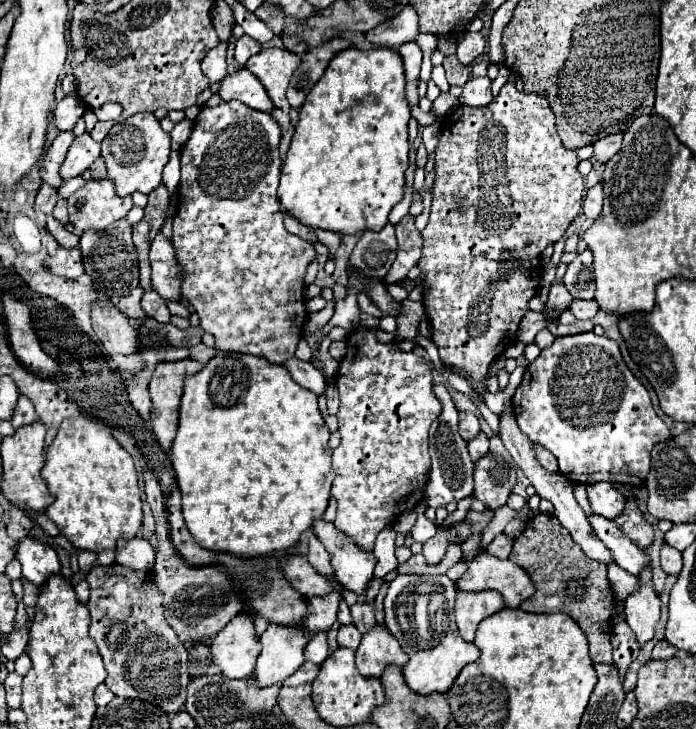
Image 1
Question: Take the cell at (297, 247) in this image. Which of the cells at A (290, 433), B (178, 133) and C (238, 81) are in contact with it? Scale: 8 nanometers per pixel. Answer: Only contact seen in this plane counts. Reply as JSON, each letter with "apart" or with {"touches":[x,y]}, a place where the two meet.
{"A":{"touches":[251,354]},"B":{"touches":[188,137]},"C":{"touches":[247,106]}}

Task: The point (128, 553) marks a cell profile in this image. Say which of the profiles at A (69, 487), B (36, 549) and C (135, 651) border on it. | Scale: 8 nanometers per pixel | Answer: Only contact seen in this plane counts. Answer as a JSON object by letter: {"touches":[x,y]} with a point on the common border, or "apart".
{"A":{"touches":[124,539]},"B":"apart","C":{"touches":[132,569]}}

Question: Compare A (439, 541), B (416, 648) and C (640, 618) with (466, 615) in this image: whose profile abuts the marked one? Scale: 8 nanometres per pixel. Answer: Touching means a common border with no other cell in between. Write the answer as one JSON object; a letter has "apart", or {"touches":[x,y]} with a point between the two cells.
{"A":"apart","B":{"touches":[455,622]},"C":"apart"}

